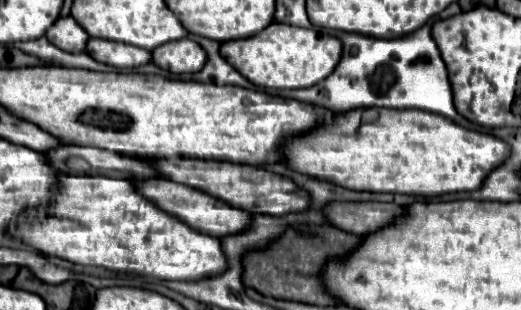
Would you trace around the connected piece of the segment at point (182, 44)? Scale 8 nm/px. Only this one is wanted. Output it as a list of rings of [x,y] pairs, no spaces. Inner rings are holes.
[[[190,38],[176,40],[176,44],[164,44],[152,52],[152,62],[172,74],[198,72],[206,62],[206,52]]]

